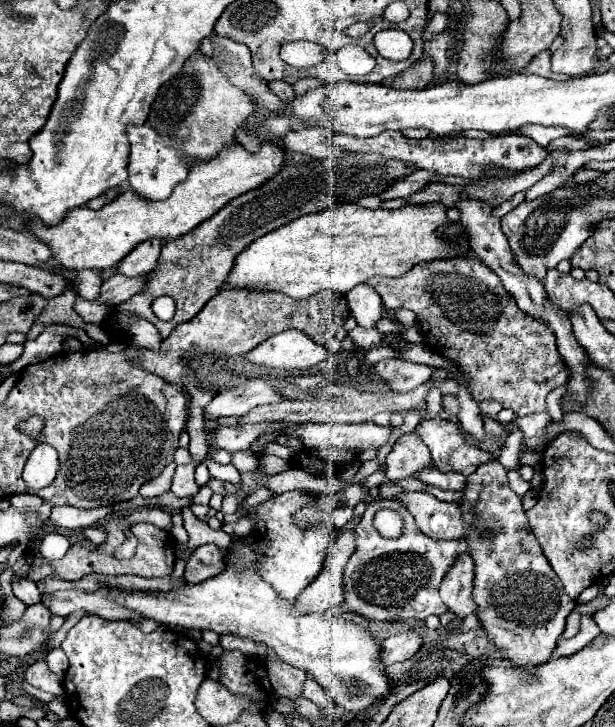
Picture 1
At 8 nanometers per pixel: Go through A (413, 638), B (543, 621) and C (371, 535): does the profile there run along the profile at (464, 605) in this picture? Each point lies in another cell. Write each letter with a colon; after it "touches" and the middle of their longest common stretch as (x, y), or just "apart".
A: apart
B: touches (473, 582)
C: touches (443, 580)

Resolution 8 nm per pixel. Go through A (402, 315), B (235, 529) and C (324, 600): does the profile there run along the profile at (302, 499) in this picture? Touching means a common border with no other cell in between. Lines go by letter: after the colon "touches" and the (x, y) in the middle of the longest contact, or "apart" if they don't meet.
A: apart
B: touches (253, 521)
C: touches (319, 572)

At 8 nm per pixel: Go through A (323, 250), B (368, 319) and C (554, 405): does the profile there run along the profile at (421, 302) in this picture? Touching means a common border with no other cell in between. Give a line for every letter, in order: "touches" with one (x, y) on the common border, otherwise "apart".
A: touches (413, 266)
B: touches (377, 294)
C: touches (549, 393)

